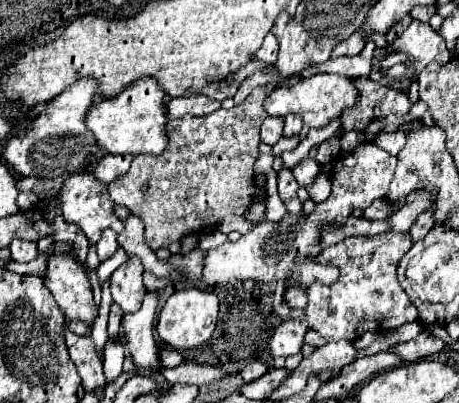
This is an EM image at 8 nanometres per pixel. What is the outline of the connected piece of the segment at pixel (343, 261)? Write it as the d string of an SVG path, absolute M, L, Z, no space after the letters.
M409 232L403 234L375 234L375 236L353 236L335 246L325 248L317 260L325 260L325 264L335 264L341 272L339 280L333 286L313 284L307 288L309 304L305 308L305 316L291 318L283 322L271 342L269 354L273 358L287 358L297 354L303 346L303 336L307 328L319 332L325 340L355 340L367 330L387 332L405 322L415 322L417 308L411 304L409 296L401 290L397 282L397 262L409 252L413 246Z

